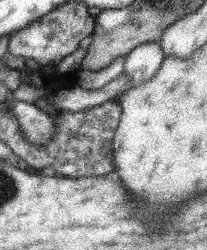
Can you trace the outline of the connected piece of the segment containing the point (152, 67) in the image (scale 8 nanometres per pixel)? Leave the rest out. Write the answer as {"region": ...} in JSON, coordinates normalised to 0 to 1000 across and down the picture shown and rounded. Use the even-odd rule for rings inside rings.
{"region":[[[768,160],[667,176],[604,224],[594,288],[618,304],[618,356],[715,328],[797,232]]]}

